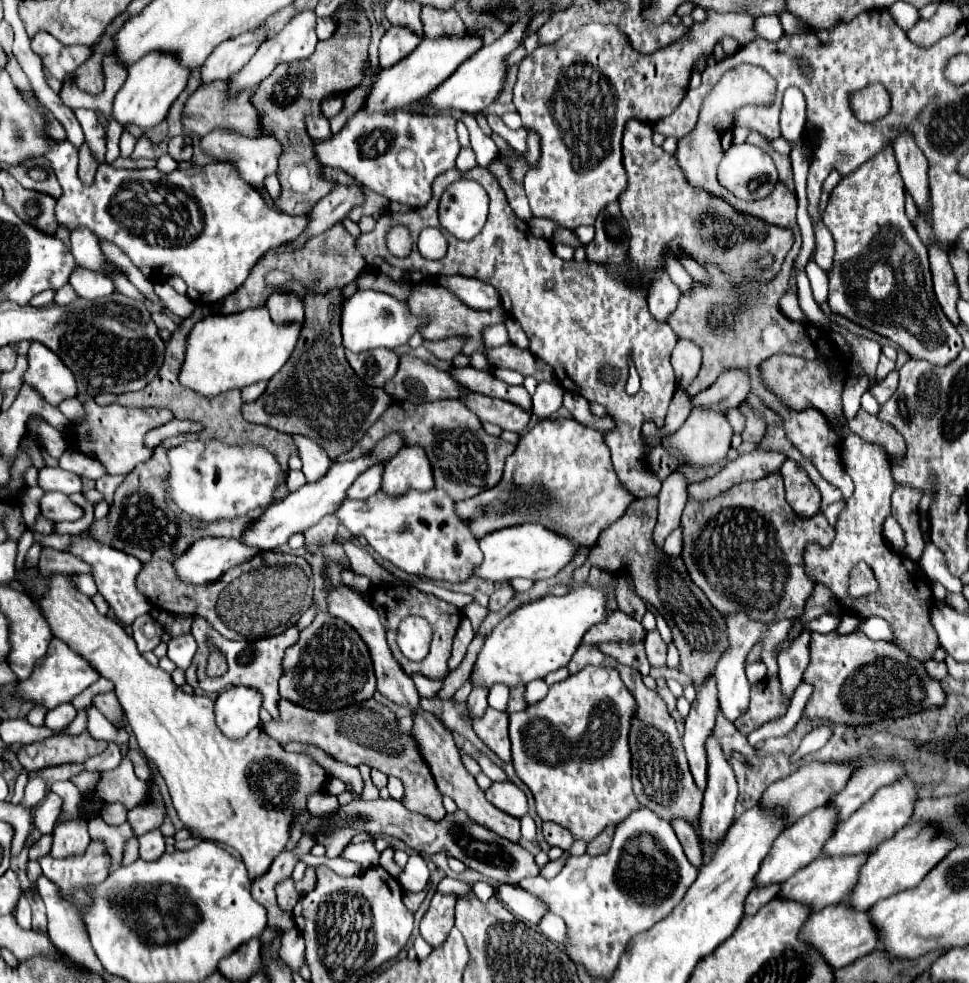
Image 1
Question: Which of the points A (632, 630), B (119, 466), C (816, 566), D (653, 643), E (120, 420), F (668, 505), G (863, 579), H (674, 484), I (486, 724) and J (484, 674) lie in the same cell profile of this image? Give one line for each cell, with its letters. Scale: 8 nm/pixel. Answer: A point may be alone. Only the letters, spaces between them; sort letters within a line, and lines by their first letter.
A
B E
C
D
F H
G
I
J

